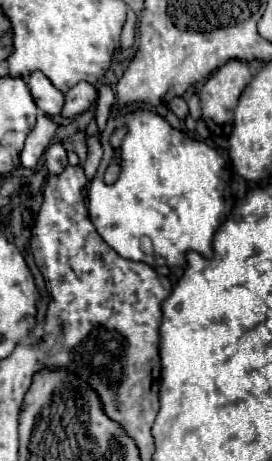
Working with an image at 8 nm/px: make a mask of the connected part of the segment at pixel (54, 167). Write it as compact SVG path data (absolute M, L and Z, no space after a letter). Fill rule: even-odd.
M53 143L47 153L45 153L45 163L47 163L47 169L51 175L59 175L65 167L67 167L67 153L63 149L61 143Z

